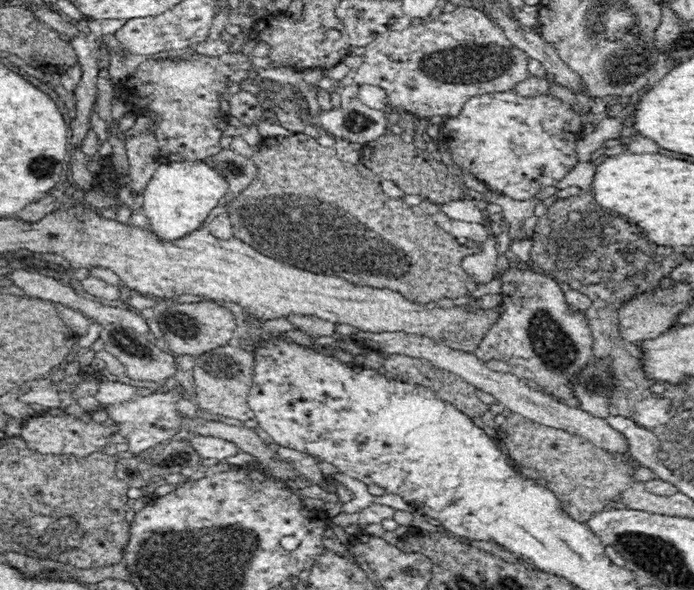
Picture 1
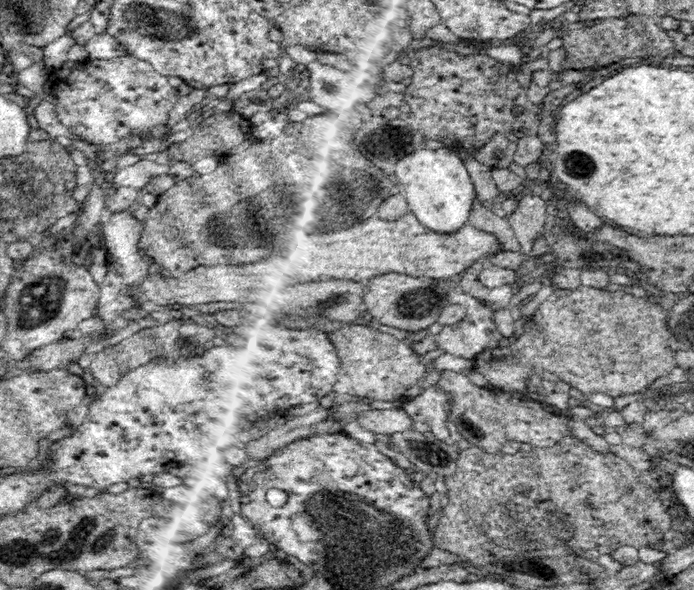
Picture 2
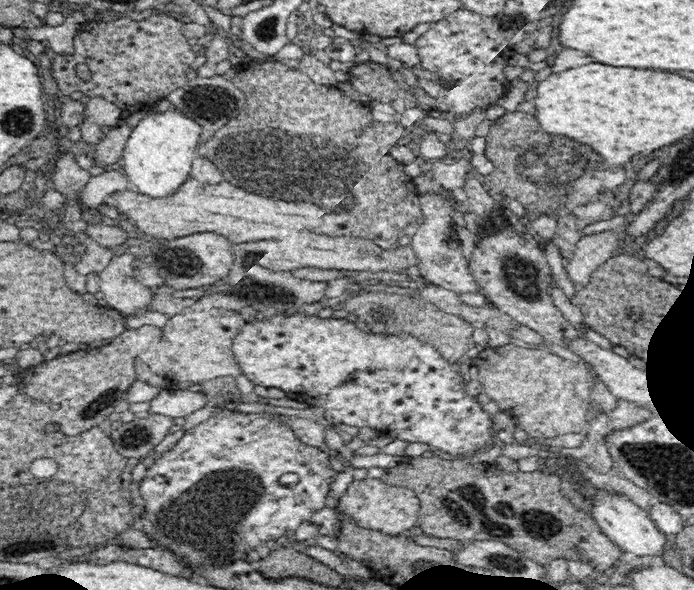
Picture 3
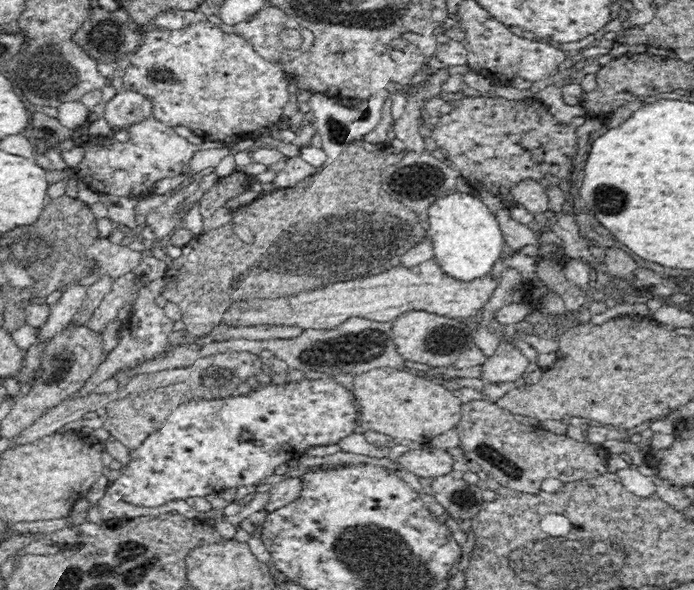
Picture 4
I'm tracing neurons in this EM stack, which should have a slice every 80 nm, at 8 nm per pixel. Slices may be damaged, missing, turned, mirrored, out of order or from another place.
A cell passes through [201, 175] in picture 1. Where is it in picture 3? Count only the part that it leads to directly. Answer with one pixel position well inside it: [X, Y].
[157, 159]

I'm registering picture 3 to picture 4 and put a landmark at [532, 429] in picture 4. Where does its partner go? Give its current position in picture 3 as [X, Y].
[96, 354]

